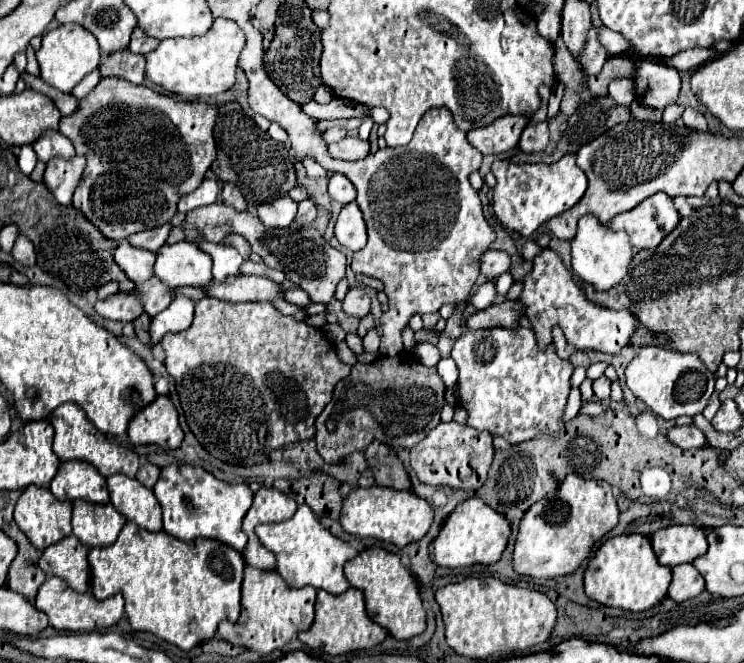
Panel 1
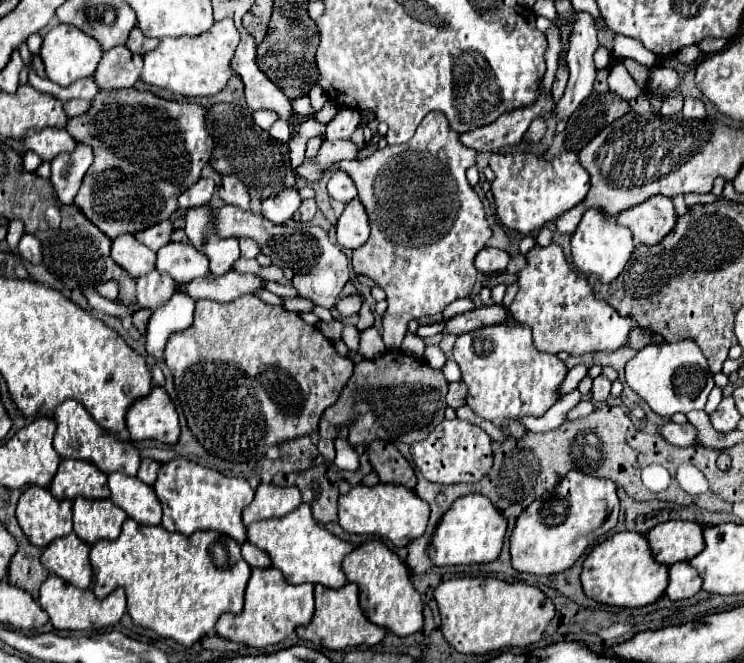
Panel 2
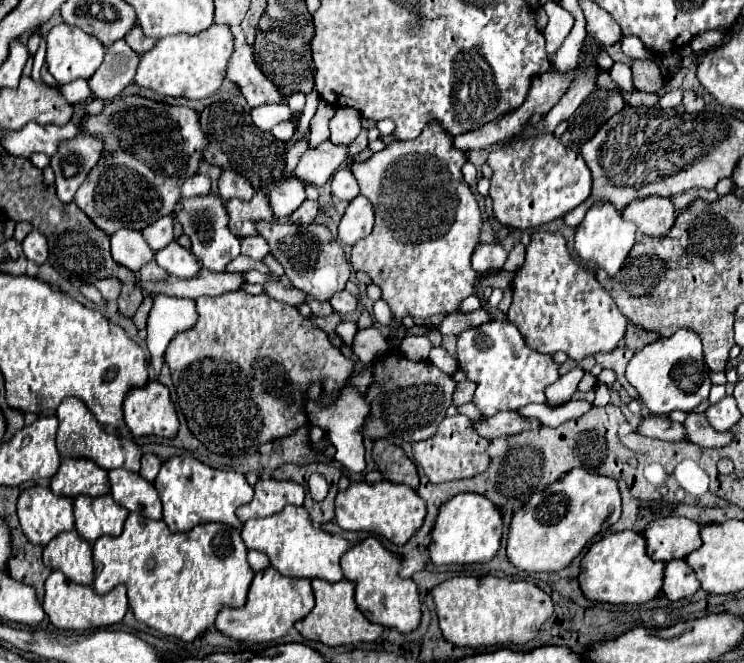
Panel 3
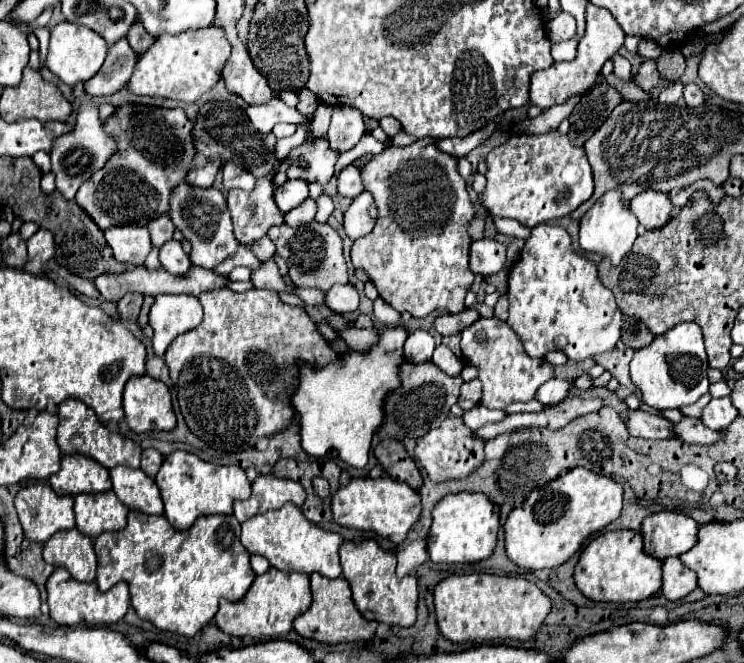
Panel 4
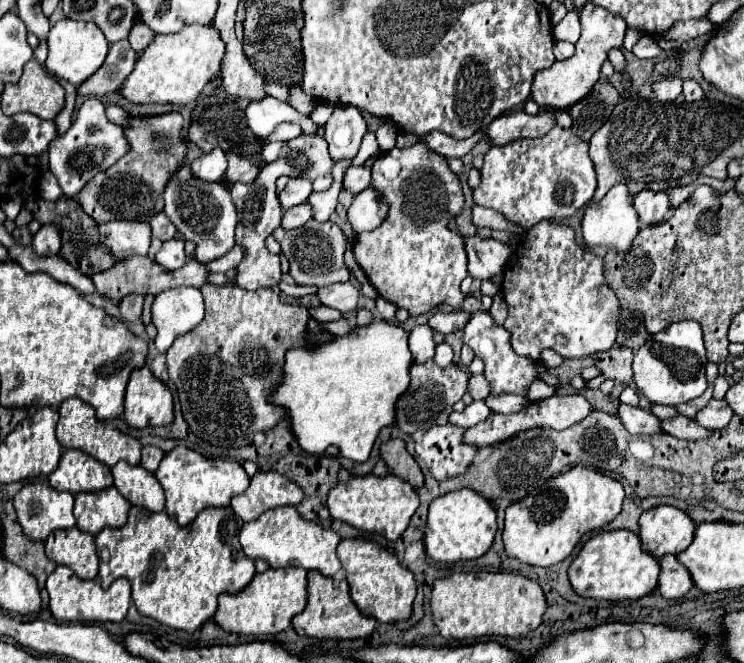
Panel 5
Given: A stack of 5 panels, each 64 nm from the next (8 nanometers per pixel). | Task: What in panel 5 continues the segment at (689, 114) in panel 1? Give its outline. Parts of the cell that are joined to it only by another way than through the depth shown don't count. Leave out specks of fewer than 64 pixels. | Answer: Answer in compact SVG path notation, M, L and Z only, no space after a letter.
M686 80L684 82L684 98L686 98L686 102L698 102L698 100L702 100L704 92L702 92L700 84L694 82L694 80Z

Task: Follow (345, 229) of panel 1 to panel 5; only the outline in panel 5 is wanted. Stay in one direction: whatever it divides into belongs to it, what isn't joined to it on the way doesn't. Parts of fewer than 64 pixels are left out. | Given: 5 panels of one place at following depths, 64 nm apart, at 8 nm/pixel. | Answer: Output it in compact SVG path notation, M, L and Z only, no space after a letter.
M366 188L354 196L352 206L348 208L348 222L354 234L374 230L386 218L388 206L380 200L374 188Z

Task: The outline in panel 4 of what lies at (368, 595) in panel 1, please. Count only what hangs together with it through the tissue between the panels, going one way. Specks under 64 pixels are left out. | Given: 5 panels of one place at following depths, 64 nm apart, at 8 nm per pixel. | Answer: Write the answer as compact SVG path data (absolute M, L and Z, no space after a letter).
M364 540L360 544L346 542L340 548L340 564L344 578L350 582L352 598L366 620L376 620L388 626L408 628L416 622L418 590L414 576L396 576L396 556L382 550L376 540Z

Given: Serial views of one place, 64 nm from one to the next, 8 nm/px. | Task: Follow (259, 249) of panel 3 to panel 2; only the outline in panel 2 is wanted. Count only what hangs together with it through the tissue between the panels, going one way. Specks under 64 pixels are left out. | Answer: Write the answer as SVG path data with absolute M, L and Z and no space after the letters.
M240 238L240 252L244 258L256 258L256 254L260 252L256 242L250 238Z

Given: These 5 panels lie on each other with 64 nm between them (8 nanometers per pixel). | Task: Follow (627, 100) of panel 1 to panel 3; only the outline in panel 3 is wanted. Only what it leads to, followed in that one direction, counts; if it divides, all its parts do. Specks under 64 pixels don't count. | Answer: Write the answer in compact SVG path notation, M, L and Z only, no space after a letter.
M616 62L610 70L610 76L612 76L612 82L624 90L624 92L634 92L634 84L632 84L632 70L628 64L622 64L622 62Z

